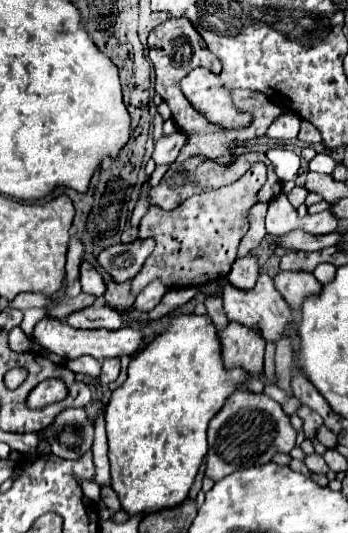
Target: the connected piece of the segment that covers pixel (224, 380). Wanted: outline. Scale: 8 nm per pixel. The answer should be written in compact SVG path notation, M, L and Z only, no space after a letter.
M176 316L164 334L132 358L126 382L112 392L106 404L110 486L128 516L174 508L188 498L194 476L208 452L208 422L222 408L226 398L242 386L242 380L246 380L242 372L226 372L226 368L222 368L218 334L208 316Z

